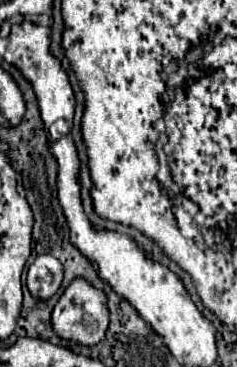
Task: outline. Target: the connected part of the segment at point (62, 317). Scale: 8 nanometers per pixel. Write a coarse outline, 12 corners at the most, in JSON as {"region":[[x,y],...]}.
{"region":[[74,279],[52,311],[54,331],[80,345],[102,341],[106,293]]}

